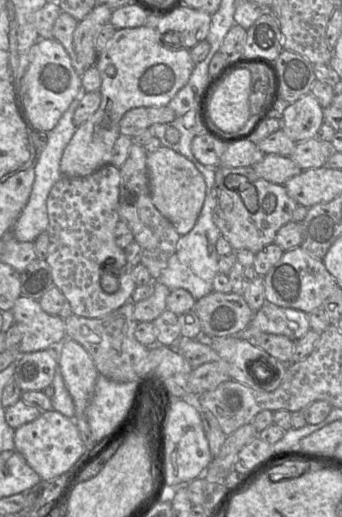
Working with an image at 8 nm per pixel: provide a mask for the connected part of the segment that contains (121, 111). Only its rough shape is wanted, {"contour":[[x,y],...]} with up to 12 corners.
{"contour":[[153,27],[116,29],[94,64],[100,106],[62,177],[111,164],[123,115],[166,106],[195,66]]}

